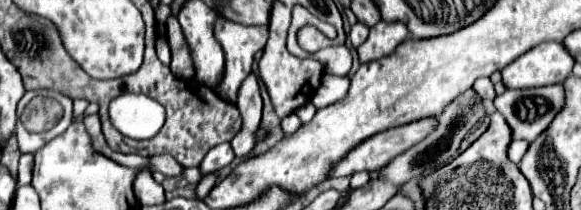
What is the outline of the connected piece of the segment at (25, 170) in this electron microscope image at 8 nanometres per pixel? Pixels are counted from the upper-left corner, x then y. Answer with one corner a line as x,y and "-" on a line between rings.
21,154
18,166
17,185
23,186
31,183
34,164
33,154

